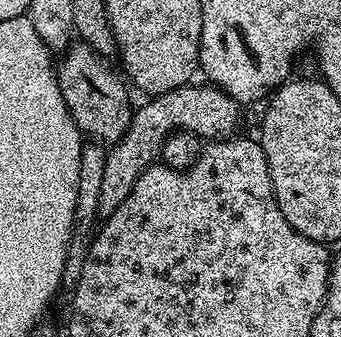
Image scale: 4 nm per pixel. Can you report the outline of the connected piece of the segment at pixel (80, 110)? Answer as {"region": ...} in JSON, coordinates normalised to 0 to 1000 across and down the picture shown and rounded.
{"region":[[[211,128],[176,169],[185,172],[170,172],[167,214],[179,282],[232,392],[290,424],[334,424],[358,412],[390,332],[390,309],[372,291],[375,255],[364,231],[346,214],[337,220],[302,184],[311,178],[261,134]]]}

